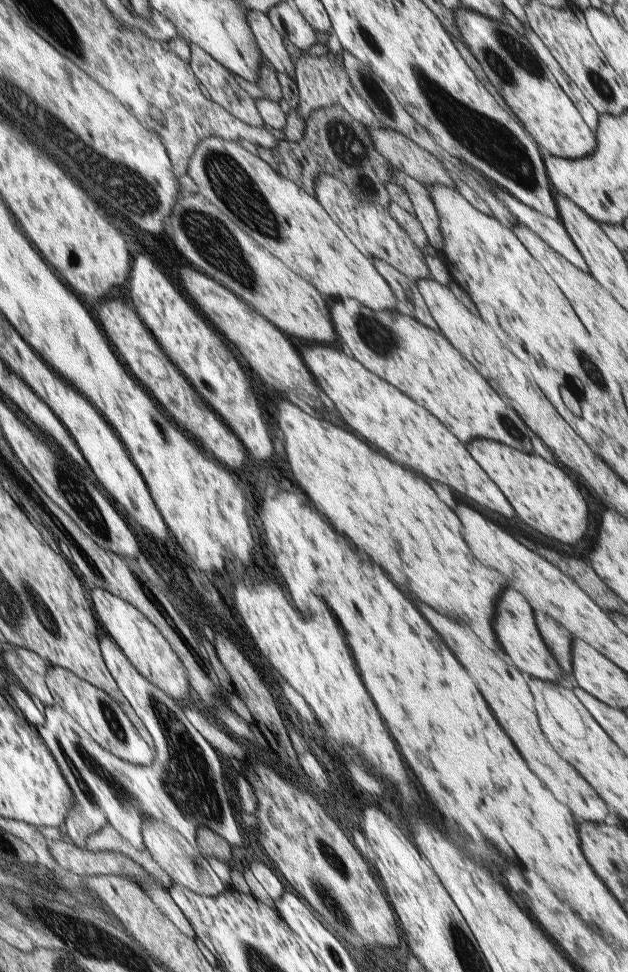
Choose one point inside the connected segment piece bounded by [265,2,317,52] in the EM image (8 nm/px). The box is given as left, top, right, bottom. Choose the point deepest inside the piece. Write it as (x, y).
(287, 21)

